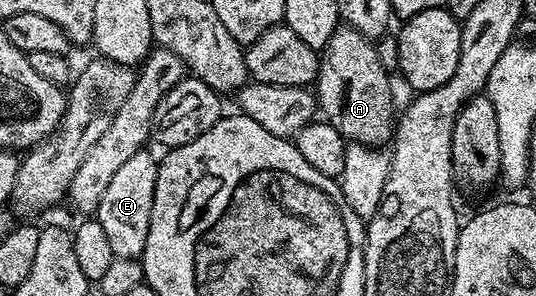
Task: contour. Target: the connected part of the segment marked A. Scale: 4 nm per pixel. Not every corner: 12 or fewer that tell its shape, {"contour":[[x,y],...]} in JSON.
{"contour":[[340,25],[321,48],[320,115],[385,148],[396,104],[374,43]]}

